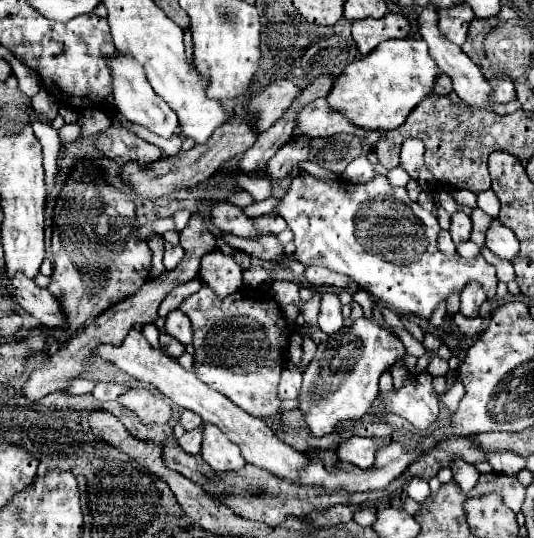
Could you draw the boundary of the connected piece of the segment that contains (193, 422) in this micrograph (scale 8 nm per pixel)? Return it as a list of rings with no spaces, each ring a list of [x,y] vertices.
[[[183,411],[179,423],[181,423],[181,427],[183,427],[185,431],[191,431],[191,429],[197,429],[197,427],[203,423],[203,419],[201,419],[197,413],[193,413],[193,411]]]

